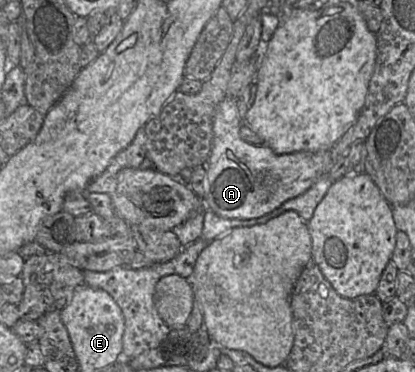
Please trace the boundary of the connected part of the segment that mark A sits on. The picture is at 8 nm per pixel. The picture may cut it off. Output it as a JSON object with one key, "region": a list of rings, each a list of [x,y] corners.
{"region":[[[226,96],[217,106],[213,120],[211,152],[206,163],[206,208],[229,219],[254,219],[277,209],[284,202],[305,193],[321,176],[327,176],[334,166],[331,150],[299,151],[277,154],[268,146],[256,146],[243,141],[239,135],[241,122],[236,98]]]}

